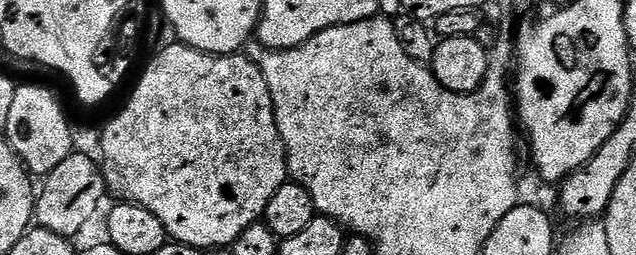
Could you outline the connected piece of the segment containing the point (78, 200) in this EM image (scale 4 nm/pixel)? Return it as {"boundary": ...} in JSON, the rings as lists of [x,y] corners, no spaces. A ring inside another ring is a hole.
{"boundary":[[[74,151],[67,159],[63,159],[63,163],[59,163],[59,167],[55,167],[55,171],[44,174],[45,186],[40,186],[37,194],[35,214],[36,224],[40,228],[73,239],[76,238],[76,233],[96,215],[101,200],[107,197],[107,190],[102,166],[94,161],[87,154]]]}

